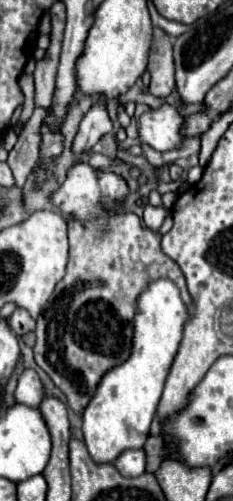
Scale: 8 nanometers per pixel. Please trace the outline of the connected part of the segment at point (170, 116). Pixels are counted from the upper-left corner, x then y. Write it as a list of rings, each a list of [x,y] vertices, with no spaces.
[[[162,104],[156,110],[144,112],[138,120],[140,142],[152,146],[154,150],[166,152],[182,148],[186,136],[182,134],[186,126],[186,116],[172,104]]]

